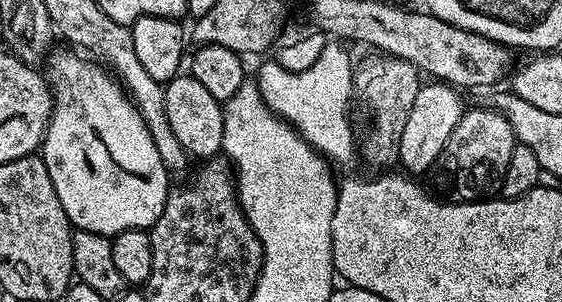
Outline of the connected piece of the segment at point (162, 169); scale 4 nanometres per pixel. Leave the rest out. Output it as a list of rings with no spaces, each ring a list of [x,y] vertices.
[[[52,50],[45,60],[45,68],[47,67],[45,80],[54,95],[54,106],[41,146],[45,169],[49,169],[49,181],[53,181],[53,189],[57,189],[57,197],[61,201],[61,209],[65,209],[72,228],[80,231],[114,237],[129,229],[137,229],[138,231],[150,229],[157,221],[157,217],[161,217],[161,209],[165,209],[165,201],[167,200],[167,192],[169,190],[169,182],[167,183],[169,172],[167,166],[161,161],[161,153],[157,153],[157,145],[153,145],[153,137],[149,137],[149,129],[145,125],[141,113],[135,107],[135,103],[129,98],[123,84],[111,74],[108,68],[100,65],[98,62],[84,57],[74,50],[66,50]]]

